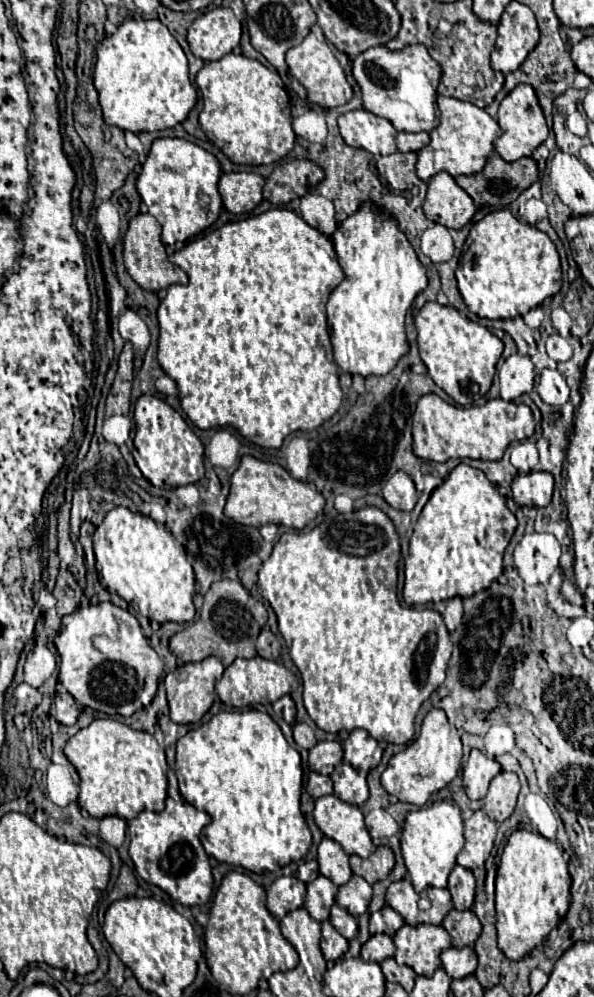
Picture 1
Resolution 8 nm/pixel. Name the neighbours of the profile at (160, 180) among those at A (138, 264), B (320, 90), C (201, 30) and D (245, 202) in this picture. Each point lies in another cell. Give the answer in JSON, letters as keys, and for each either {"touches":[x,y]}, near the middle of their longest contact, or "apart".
{"A":{"touches":[159,223]},"B":"apart","C":"apart","D":{"touches":[219,192]}}

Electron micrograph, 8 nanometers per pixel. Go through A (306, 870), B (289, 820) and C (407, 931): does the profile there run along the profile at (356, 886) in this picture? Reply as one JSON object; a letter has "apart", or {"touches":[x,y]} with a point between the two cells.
{"A":"apart","B":"apart","C":"apart"}

